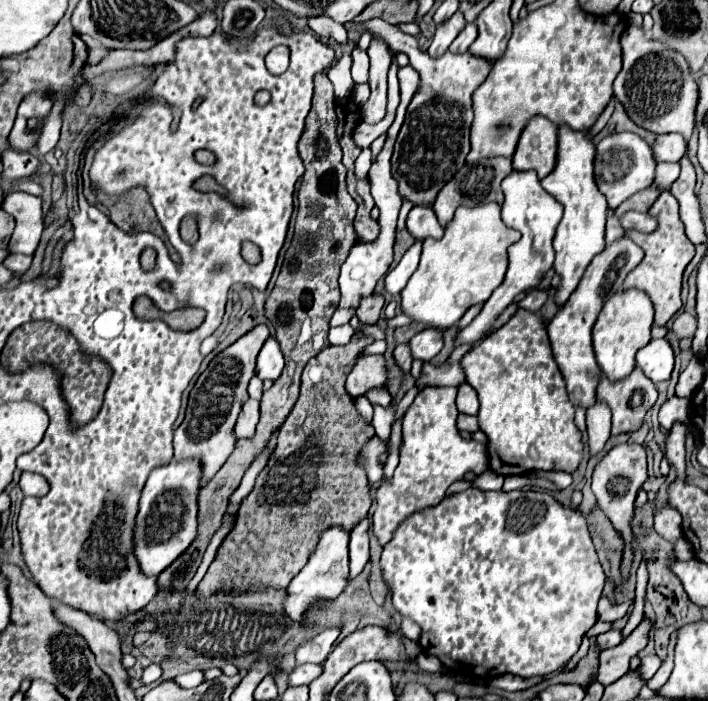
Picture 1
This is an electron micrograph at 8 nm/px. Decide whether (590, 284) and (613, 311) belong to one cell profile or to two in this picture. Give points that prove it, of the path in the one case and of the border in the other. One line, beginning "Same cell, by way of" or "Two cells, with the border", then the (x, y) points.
Two cells, with the border (604, 378), (594, 354), (592, 328), (604, 304), (614, 294), (623, 291)

